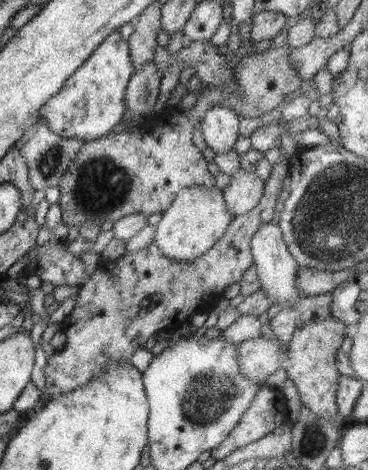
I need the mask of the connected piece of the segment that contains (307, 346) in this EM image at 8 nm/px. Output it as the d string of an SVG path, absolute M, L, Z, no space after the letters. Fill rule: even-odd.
M332 315L319 322L308 321L308 324L303 324L294 331L289 348L284 353L287 374L295 384L303 405L319 417L339 425L341 420L337 405L337 388L341 374L336 366L336 355L346 339L345 326Z

